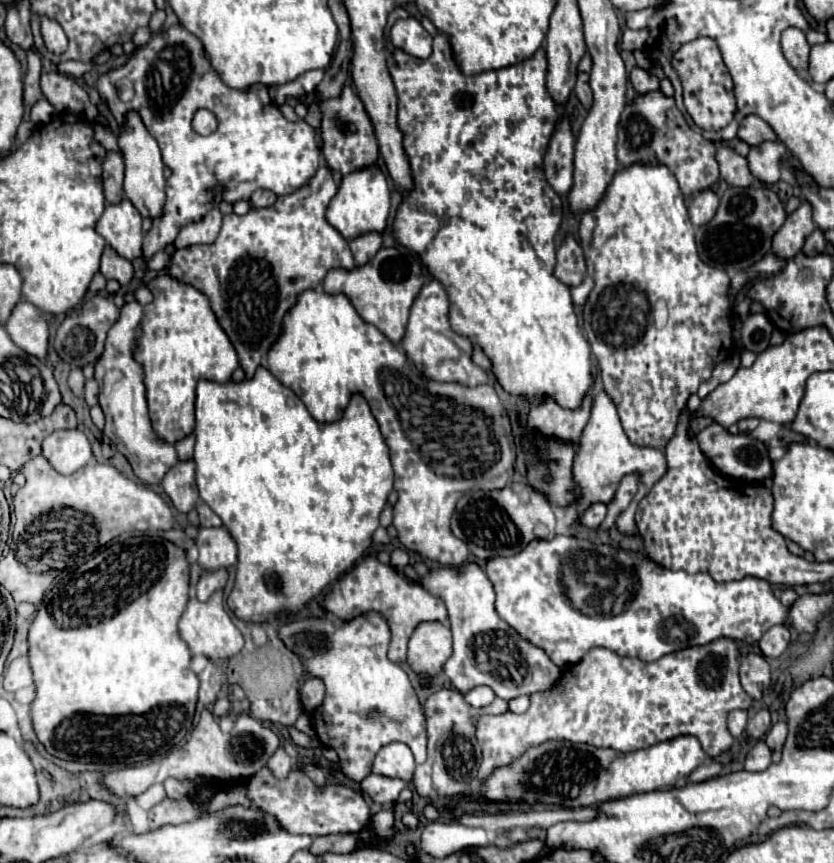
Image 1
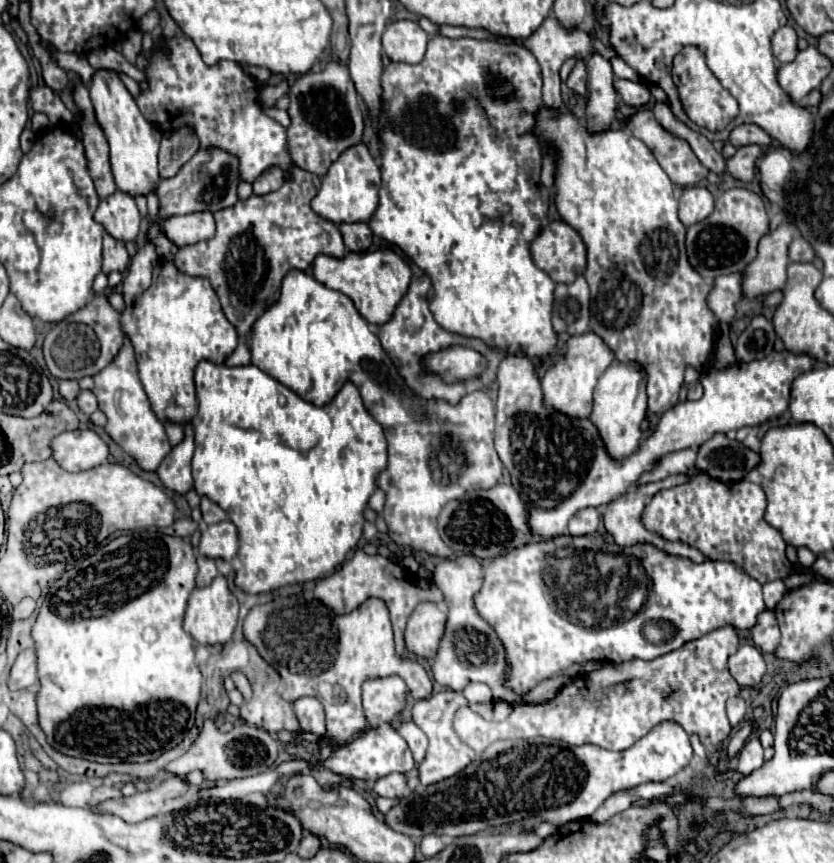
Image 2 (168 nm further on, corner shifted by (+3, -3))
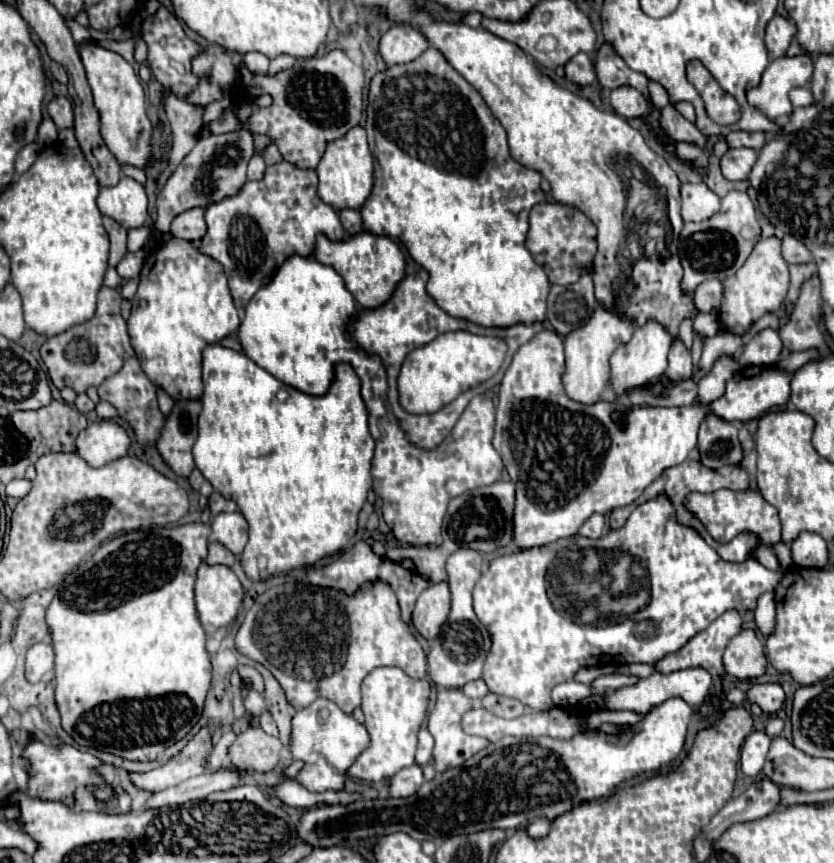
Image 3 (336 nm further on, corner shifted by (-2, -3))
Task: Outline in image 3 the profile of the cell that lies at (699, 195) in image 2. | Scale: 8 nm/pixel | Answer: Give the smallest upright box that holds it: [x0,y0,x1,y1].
[681,183,719,221]

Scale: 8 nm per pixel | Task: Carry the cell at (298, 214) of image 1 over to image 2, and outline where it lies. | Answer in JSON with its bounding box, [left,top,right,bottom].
[204,167,346,337]

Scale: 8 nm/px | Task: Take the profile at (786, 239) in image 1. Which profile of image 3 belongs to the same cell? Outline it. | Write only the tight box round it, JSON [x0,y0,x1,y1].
[719,237,789,337]

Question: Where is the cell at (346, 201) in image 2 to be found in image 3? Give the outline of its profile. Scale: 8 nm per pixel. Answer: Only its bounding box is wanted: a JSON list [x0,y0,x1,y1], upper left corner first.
[317,127,373,209]

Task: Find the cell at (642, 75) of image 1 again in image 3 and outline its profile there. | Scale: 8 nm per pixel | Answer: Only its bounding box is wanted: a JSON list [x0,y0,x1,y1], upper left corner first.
[611,87,649,119]

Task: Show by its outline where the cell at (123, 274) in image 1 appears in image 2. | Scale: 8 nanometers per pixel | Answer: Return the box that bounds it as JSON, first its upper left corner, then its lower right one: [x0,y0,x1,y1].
[102,233,130,275]

